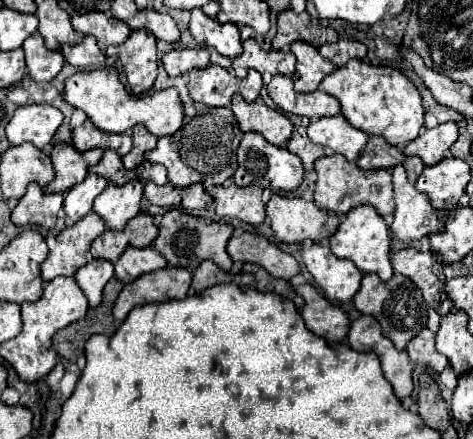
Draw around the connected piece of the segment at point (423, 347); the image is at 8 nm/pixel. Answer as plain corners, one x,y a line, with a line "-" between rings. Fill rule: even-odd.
427,327
421,329
419,335
415,335
409,345
407,345
407,353
411,357
413,363
419,365
427,365
431,367
435,373
441,373
447,365
447,357
443,357
441,353
437,353
435,349
435,333
429,331

